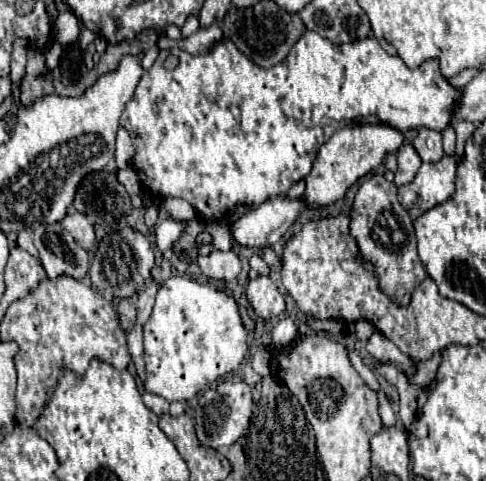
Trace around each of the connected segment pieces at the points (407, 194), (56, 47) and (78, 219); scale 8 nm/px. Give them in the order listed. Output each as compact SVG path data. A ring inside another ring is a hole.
M445 155L437 163L423 163L415 179L399 187L399 203L411 215L421 217L431 207L447 201L455 193L457 159Z
M53 43L49 49L47 49L47 53L45 53L45 57L47 57L47 67L49 69L55 69L57 67L57 63L59 63L59 57L61 57L61 45L59 43Z
M71 209L71 211L63 217L61 225L63 225L71 235L73 235L73 239L75 239L81 247L89 249L89 247L95 243L93 223L91 223L83 213L79 213L79 211Z

